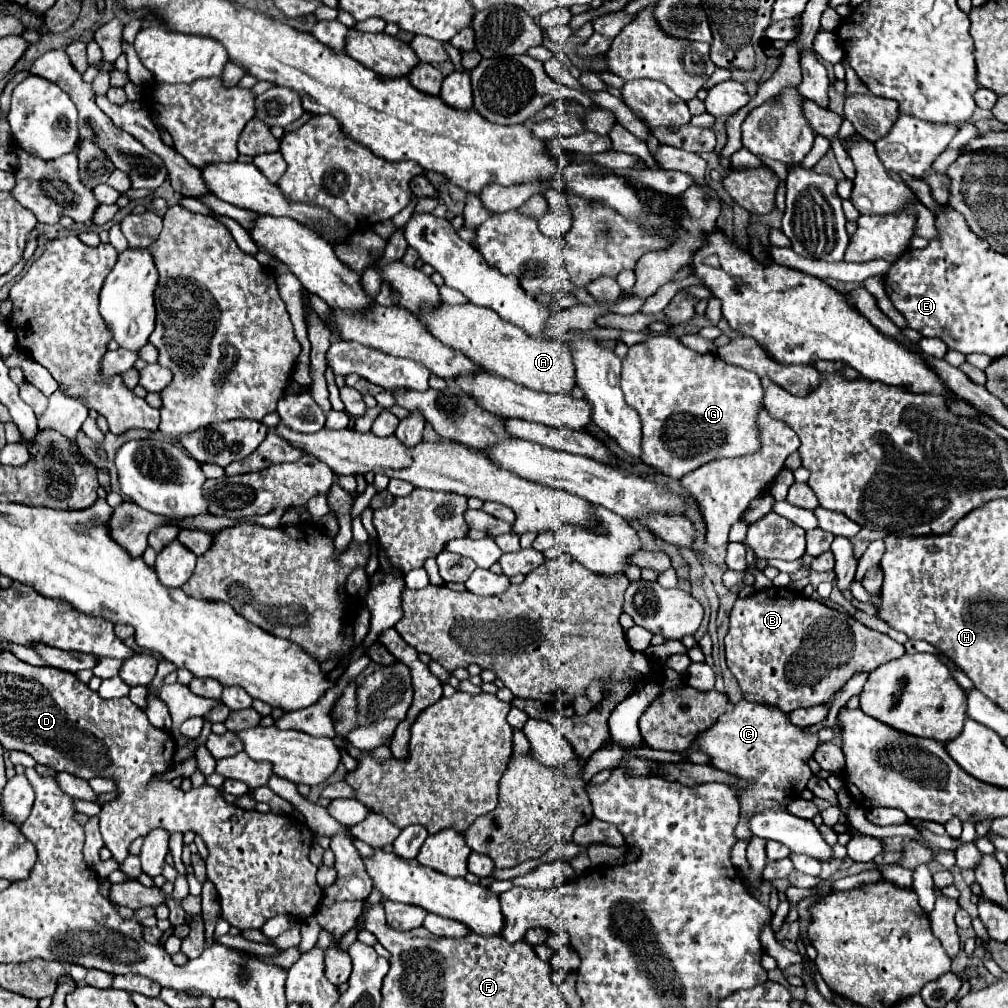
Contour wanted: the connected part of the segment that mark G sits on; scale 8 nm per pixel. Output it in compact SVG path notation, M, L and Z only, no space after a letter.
M652 334L646 342L634 344L622 360L622 392L626 402L638 410L642 420L642 462L656 466L664 476L680 480L684 474L720 458L742 458L762 448L756 418L764 408L760 376L740 366L726 364L716 354L698 354L678 338Z

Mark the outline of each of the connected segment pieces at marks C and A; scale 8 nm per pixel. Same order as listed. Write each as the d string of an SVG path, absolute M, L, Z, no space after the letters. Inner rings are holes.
M746 700L730 706L710 730L696 738L696 742L702 752L712 756L712 766L718 770L736 774L738 778L752 778L752 786L748 786L748 790L740 790L738 796L740 818L744 818L748 810L786 810L788 802L800 798L806 782L812 776L808 760L814 756L820 744L818 734L802 732L802 728L794 726L788 714L780 708Z
M470 302L462 306L440 304L432 312L418 314L418 318L446 346L452 346L454 350L462 350L462 354L468 354L468 358L480 362L480 366L484 366L484 370L494 376L508 378L530 390L554 392L554 394L570 394L572 388L576 386L572 348L566 342L540 340L528 336L522 328L504 322L494 310L474 306Z

